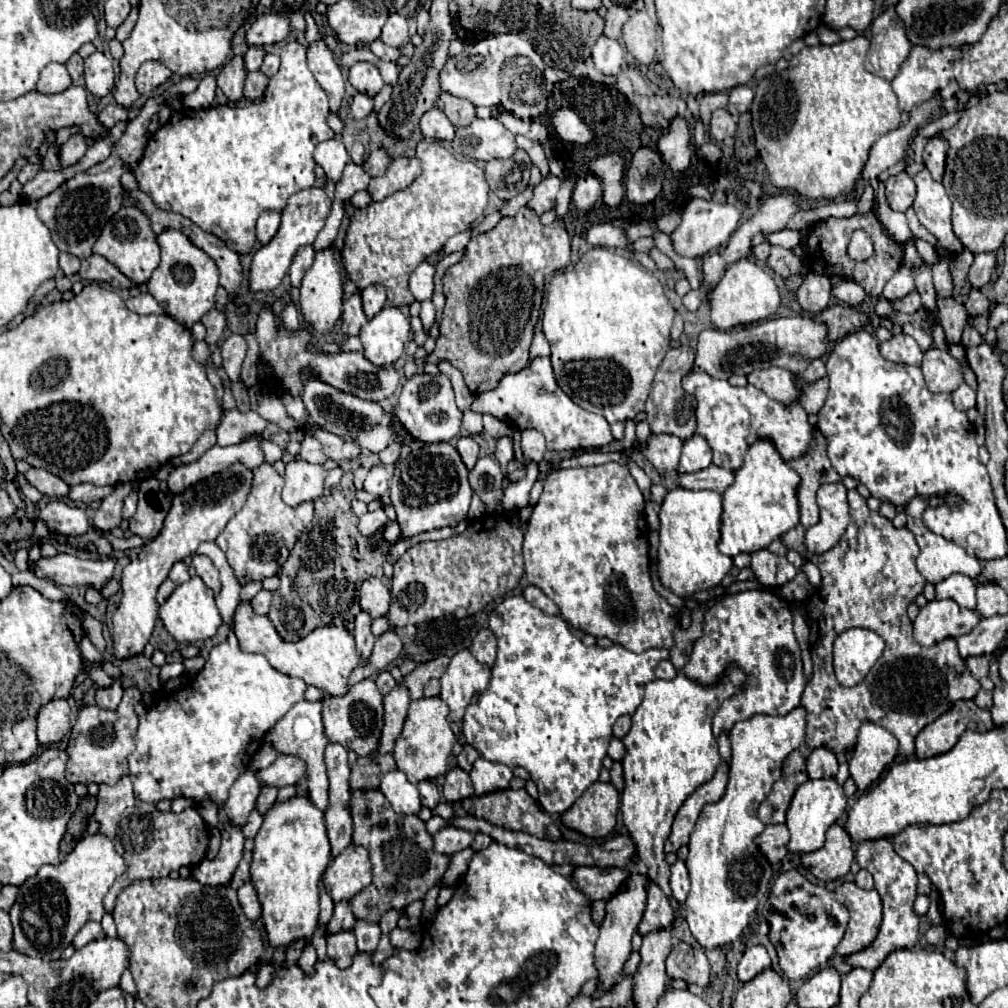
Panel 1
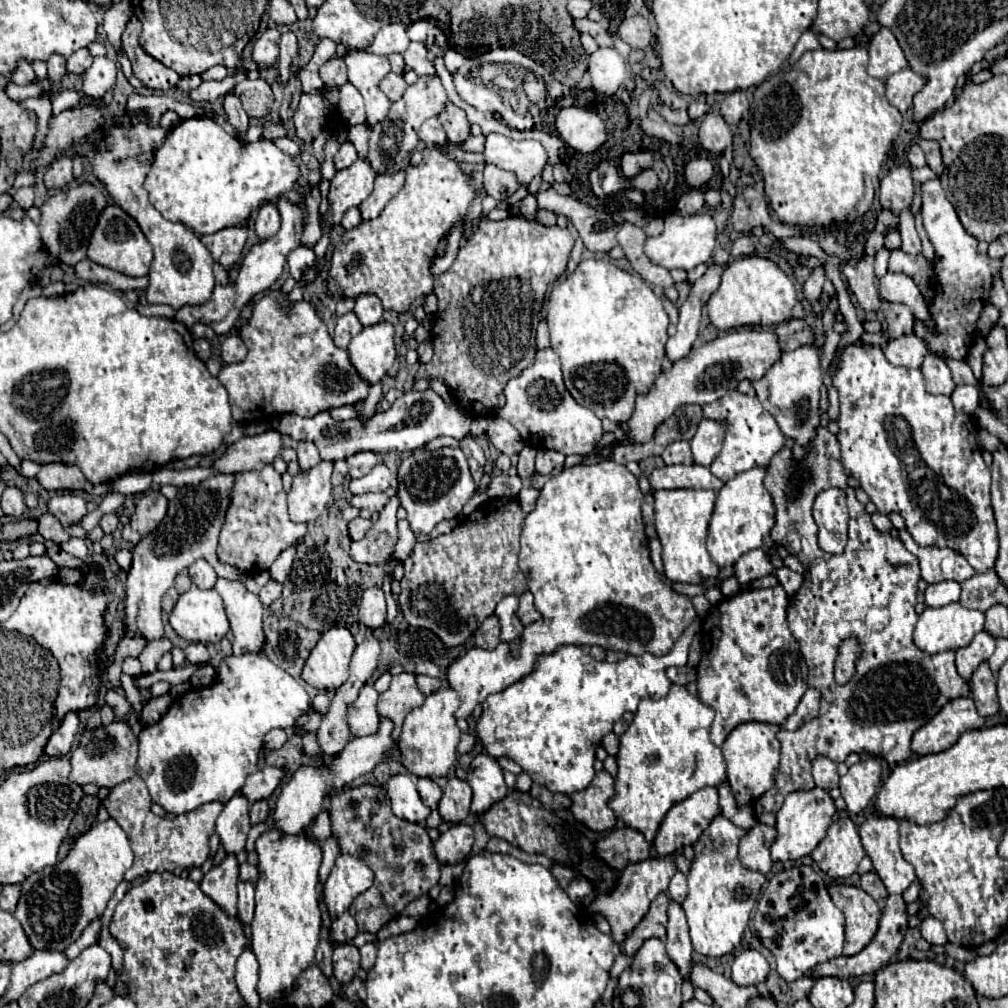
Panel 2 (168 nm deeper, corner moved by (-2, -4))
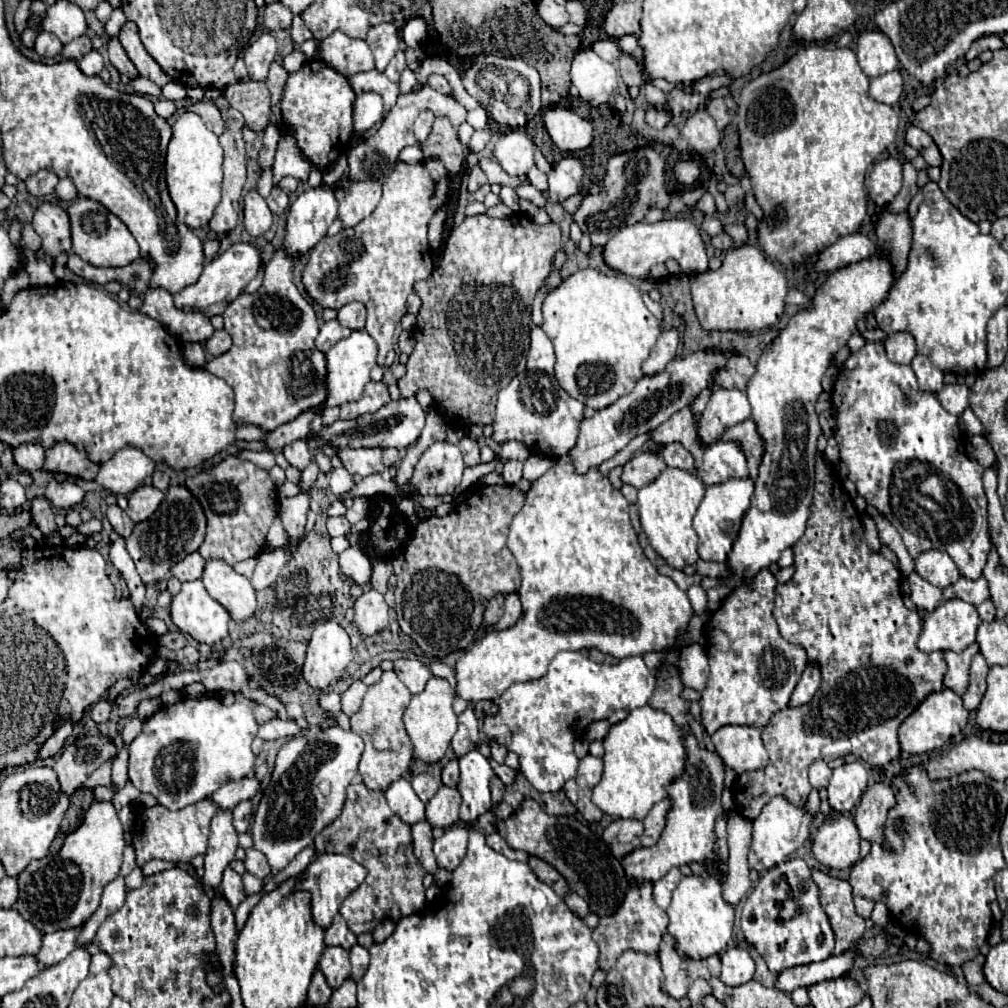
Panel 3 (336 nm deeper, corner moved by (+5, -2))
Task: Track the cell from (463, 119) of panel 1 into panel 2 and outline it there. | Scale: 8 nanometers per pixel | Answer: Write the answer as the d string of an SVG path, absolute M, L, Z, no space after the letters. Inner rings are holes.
M448 102L444 106L444 110L438 114L442 126L446 128L448 140L452 144L460 144L470 136L470 120L466 116L466 112L458 106L454 106L452 102Z

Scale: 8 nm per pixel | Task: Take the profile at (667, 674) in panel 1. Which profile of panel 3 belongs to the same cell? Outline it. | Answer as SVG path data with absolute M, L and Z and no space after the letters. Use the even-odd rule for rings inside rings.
M701 644L687 646L681 652L681 660L677 662L677 666L681 668L681 678L687 688L701 692L707 686L709 664L707 664L707 656L705 656L705 650L701 648Z

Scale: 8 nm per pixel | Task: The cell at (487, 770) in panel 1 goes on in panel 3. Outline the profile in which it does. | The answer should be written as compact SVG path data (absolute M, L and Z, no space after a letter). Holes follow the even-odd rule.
M471 750L469 754L459 758L461 768L461 782L459 792L463 796L461 804L461 820L467 824L477 822L481 814L491 810L491 794L489 794L489 780L495 776L485 756L479 750Z

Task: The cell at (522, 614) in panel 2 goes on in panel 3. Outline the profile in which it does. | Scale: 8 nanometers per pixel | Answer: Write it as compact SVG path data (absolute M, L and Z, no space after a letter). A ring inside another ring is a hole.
M507 594L507 602L505 602L505 614L501 616L501 620L497 624L491 626L491 630L505 630L511 628L521 616L521 602L517 594Z

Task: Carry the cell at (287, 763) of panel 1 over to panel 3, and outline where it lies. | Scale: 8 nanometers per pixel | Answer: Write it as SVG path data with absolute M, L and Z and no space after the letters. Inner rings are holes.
M243 778L239 782L227 782L215 794L209 796L209 800L221 808L221 810L233 810L239 802L253 798L259 792L259 782L255 778Z

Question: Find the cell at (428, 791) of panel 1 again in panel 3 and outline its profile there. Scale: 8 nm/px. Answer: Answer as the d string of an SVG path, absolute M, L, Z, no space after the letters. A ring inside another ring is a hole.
M415 774L411 778L411 784L423 802L429 802L435 796L435 792L439 790L439 784L433 780L431 774Z

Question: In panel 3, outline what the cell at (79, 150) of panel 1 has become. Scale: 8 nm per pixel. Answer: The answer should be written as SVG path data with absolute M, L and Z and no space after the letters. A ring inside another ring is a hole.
M39 170L37 174L33 174L33 176L29 176L25 180L27 192L33 194L33 196L47 196L47 194L51 194L55 190L57 182L59 182L59 178L53 172L49 172L49 170Z

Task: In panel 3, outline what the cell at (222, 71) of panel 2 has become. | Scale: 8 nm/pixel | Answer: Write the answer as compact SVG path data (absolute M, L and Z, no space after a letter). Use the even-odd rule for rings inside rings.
M261 34L245 52L245 64L251 80L265 80L271 62L277 56L277 44L271 34Z

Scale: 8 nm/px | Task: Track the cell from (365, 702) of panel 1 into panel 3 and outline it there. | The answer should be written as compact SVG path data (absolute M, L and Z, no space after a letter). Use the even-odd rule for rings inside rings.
M355 680L355 682L347 688L347 692L341 694L341 706L343 706L343 712L345 712L347 716L351 716L351 714L355 714L355 712L359 710L365 692L367 692L367 686L365 686L361 680Z

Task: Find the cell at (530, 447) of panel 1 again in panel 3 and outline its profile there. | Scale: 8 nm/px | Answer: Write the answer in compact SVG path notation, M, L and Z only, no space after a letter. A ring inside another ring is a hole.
M507 460L503 464L501 478L505 480L505 484L517 484L521 480L521 472L523 472L523 464L519 460Z

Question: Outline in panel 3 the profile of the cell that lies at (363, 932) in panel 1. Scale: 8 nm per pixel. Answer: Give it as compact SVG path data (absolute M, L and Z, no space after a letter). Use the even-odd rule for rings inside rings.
M353 946L351 948L351 966L353 966L353 972L351 972L351 978L355 980L355 982L359 982L361 978L363 978L363 974L365 974L365 970L367 970L367 966L369 966L369 952L363 948L363 946Z

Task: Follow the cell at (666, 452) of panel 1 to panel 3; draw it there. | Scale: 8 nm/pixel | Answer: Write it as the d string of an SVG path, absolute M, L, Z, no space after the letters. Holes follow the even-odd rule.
M677 442L667 444L659 454L663 454L663 460L667 466L675 466L675 468L683 468L687 472L693 472L693 456L681 444L677 444Z

